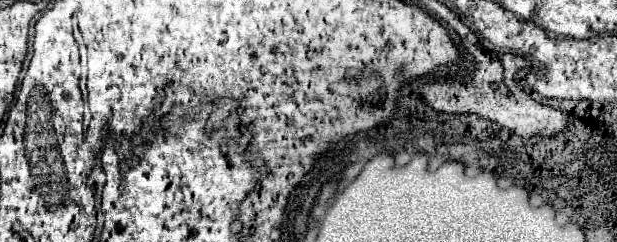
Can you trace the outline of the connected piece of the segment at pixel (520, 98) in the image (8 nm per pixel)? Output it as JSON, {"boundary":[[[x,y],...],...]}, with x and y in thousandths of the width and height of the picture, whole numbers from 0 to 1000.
{"boundary":[[[776,194],[763,211],[763,227],[776,252],[773,260],[773,293],[770,318],[760,351],[747,351],[741,335],[708,335],[708,343],[692,343],[686,351],[686,409],[708,459],[718,467],[770,467],[780,475],[818,533],[825,533],[828,550],[838,550],[841,566],[900,566],[906,550],[912,550],[922,508],[925,483],[916,459],[900,459],[893,442],[883,442],[877,426],[870,426],[867,409],[861,409],[861,393],[854,393],[841,343],[838,343],[838,293],[844,285],[857,285],[861,260],[848,236],[820,219],[802,244],[791,215],[783,219]]]}

